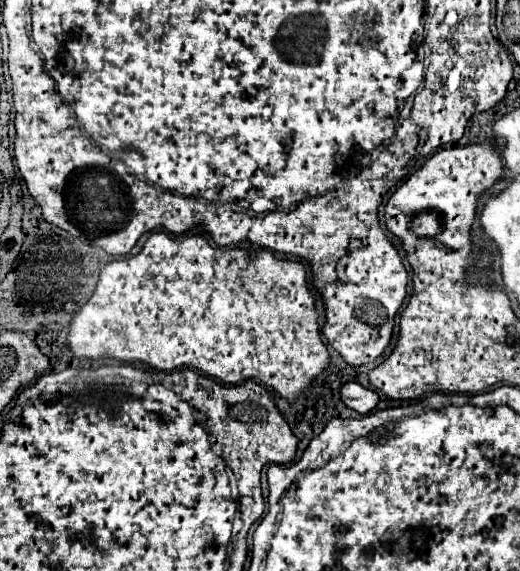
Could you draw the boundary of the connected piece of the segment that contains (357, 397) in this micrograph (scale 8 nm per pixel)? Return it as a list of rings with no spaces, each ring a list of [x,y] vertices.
[[[348,382],[342,388],[342,400],[348,408],[354,408],[360,414],[368,414],[378,404],[378,394],[360,386],[358,382]]]

